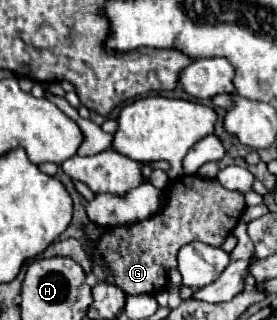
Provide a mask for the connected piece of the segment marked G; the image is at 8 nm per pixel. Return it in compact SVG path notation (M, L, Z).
M185 174L169 180L163 190L163 206L153 216L135 224L103 228L97 240L81 240L93 260L93 274L109 284L119 286L125 294L159 294L169 284L169 270L177 268L177 252L191 242L221 246L233 232L245 210L245 196L227 190L217 178Z

